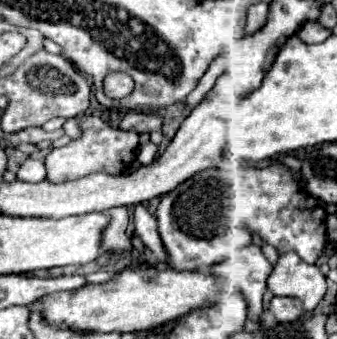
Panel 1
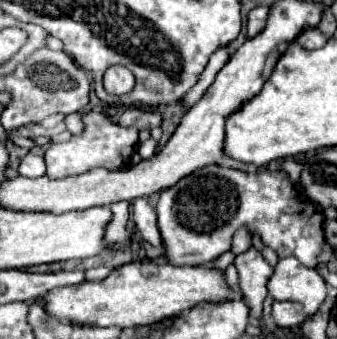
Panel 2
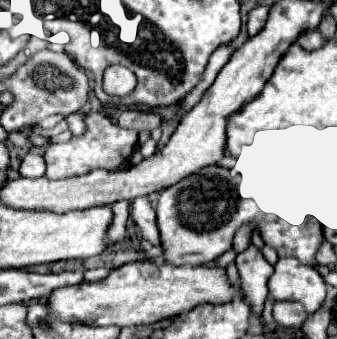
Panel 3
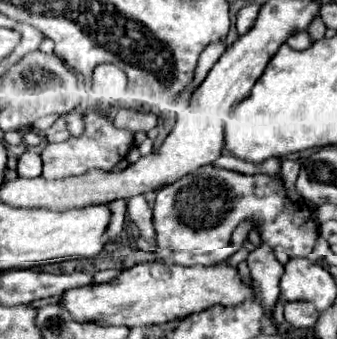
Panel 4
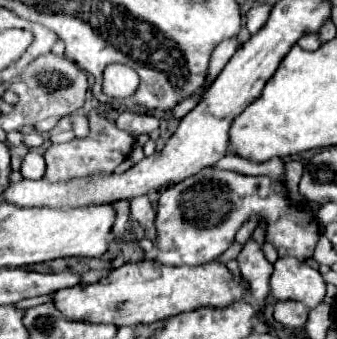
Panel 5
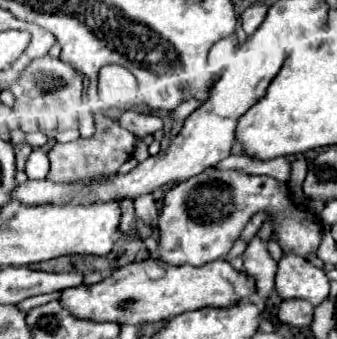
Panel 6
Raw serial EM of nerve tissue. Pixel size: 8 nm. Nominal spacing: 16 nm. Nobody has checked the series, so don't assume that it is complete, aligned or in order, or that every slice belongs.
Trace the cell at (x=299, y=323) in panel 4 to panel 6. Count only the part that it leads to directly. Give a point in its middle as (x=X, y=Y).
(x=298, y=313)

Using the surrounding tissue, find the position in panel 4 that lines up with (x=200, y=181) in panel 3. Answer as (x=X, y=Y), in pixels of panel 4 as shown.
(x=197, y=180)

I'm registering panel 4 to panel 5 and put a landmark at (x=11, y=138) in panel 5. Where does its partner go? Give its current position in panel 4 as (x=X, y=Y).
(x=8, y=137)

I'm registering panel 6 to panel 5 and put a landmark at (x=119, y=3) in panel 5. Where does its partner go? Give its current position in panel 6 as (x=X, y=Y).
(x=115, y=4)

